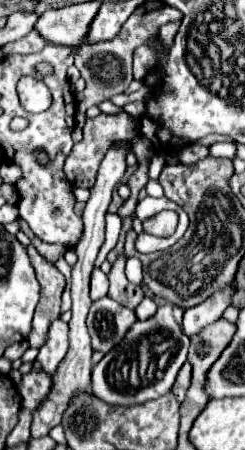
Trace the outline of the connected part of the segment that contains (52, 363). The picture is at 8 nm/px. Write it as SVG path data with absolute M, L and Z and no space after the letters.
M56 319L50 325L46 343L43 346L40 346L36 361L42 364L42 370L44 370L46 374L50 374L50 376L54 376L54 372L56 372L58 364L62 362L64 356L66 356L68 352L69 349L68 333L69 333L68 324L60 319Z

